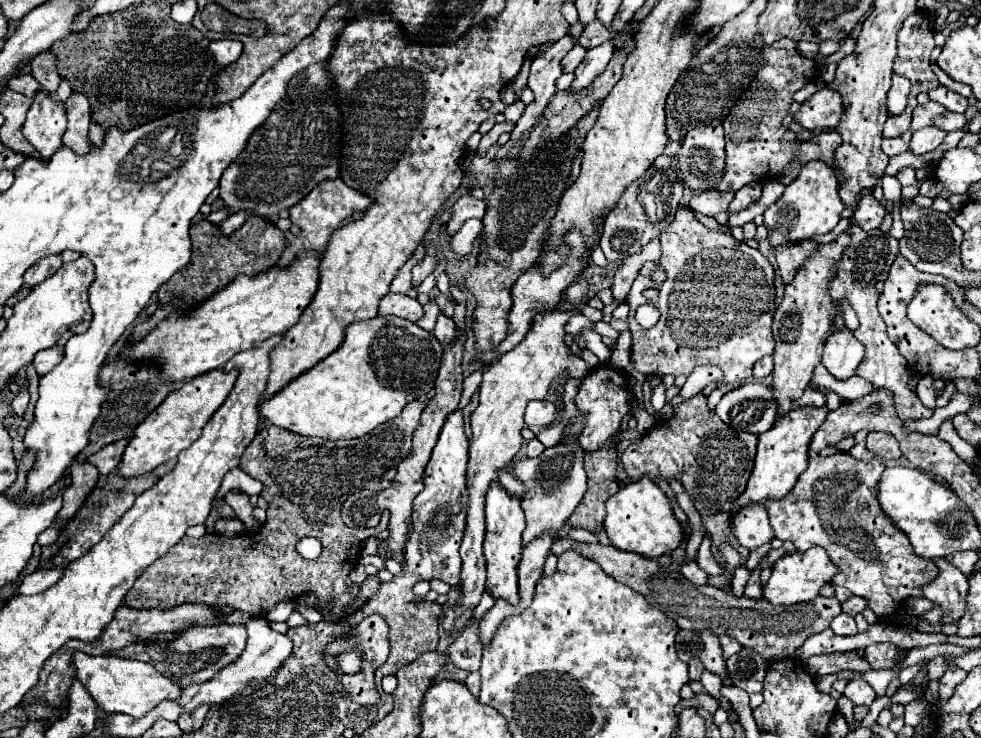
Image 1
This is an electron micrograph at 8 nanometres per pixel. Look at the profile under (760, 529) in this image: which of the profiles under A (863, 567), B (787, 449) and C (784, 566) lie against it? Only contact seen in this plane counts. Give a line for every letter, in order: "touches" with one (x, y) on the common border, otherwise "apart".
A: touches (768, 519)
B: touches (748, 505)
C: apart

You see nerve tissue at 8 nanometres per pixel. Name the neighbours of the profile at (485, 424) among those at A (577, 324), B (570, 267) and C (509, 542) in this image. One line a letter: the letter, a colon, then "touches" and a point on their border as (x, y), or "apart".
A: touches (567, 321)
B: touches (524, 337)
C: touches (484, 534)

